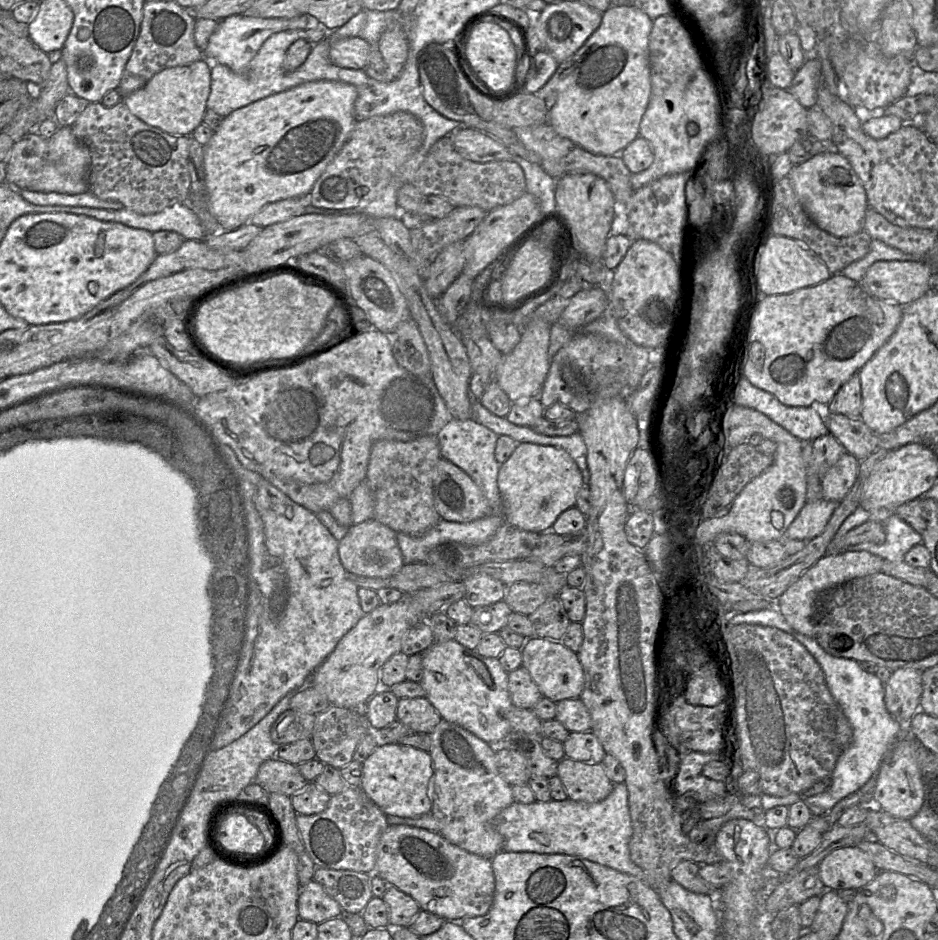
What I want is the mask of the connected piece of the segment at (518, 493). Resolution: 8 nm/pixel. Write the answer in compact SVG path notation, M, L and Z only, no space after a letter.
M519 443L509 459L500 465L497 484L505 521L521 530L545 533L552 531L562 512L576 506L583 479L578 465L564 449Z

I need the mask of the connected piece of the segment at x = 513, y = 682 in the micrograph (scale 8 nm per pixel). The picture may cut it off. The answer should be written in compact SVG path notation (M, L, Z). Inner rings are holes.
M523 666L508 673L507 679L513 707L531 710L542 698L537 685Z

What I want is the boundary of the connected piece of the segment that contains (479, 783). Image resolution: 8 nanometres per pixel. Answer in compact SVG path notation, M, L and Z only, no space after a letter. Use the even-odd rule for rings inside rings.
M443 719L430 734L430 756L433 762L433 776L429 782L431 799L430 814L439 824L439 833L459 848L491 859L503 851L504 838L494 826L495 817L514 802L512 786L500 775L496 762L496 745L490 745L464 728Z

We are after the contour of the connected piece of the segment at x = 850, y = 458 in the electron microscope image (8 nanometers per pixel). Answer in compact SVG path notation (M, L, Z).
M849 452L845 453L822 477L823 498L842 501L854 485L858 470L859 460Z

